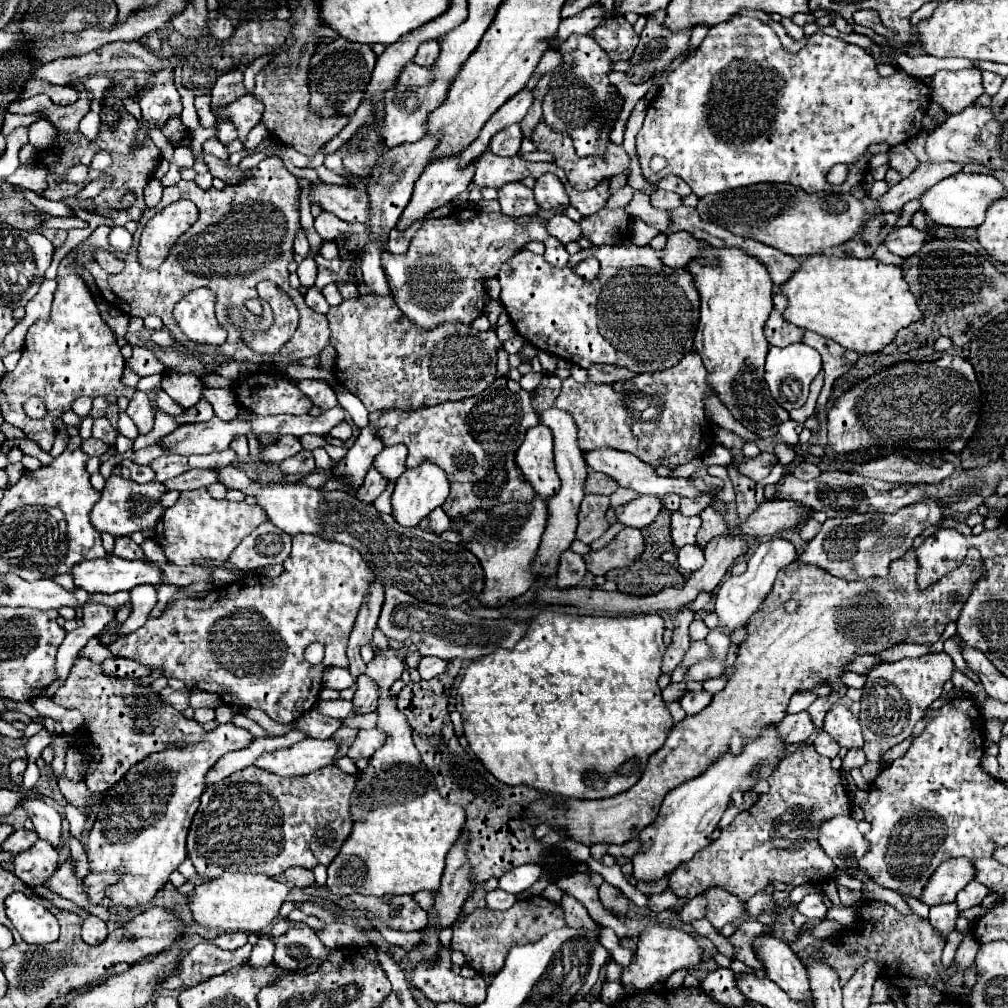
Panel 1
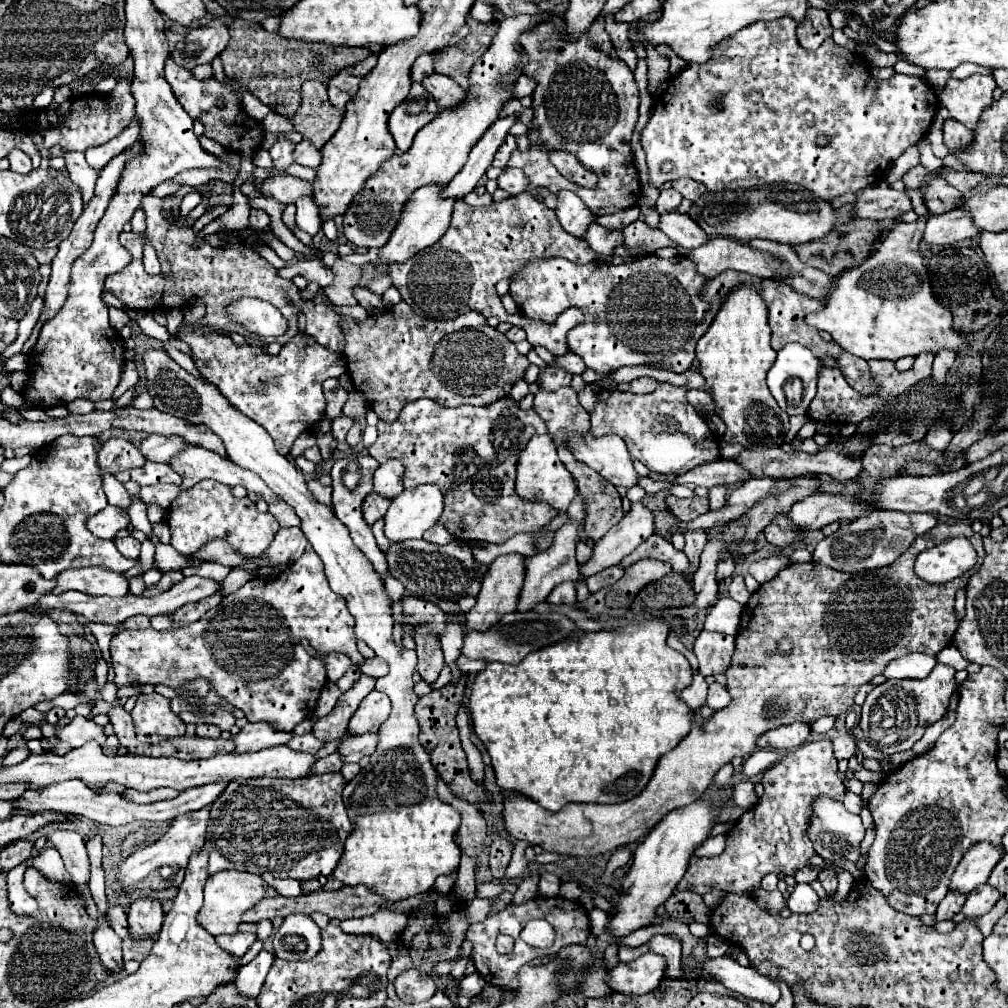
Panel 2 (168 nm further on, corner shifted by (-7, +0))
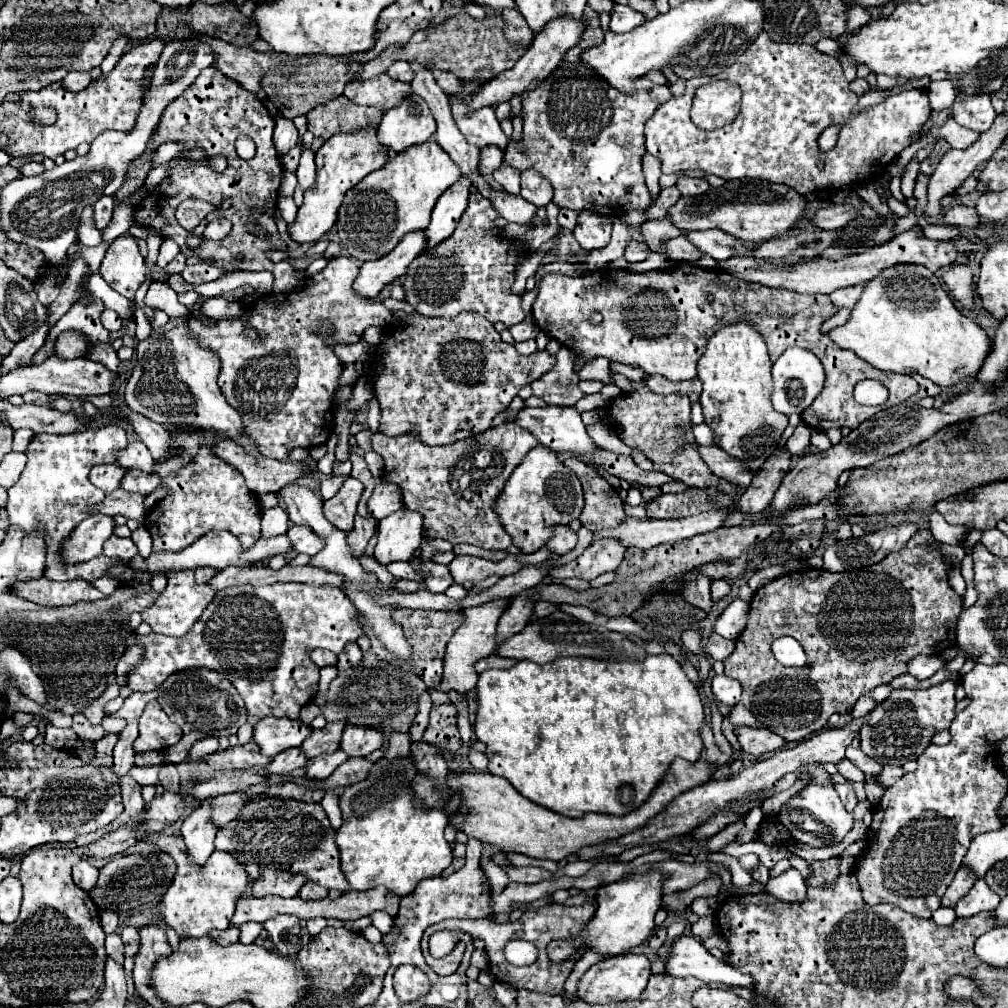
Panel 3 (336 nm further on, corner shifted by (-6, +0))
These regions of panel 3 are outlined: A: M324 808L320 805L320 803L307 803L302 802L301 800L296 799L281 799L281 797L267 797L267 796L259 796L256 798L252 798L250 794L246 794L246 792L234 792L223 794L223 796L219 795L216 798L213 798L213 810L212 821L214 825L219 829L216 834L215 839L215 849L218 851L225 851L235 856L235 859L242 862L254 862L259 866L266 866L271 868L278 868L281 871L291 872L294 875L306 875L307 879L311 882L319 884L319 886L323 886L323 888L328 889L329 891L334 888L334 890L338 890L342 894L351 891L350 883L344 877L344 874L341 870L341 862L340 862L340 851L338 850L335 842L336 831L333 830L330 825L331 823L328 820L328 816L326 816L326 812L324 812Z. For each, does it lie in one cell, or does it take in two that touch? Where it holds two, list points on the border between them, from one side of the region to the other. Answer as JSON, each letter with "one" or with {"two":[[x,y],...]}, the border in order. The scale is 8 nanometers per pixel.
{"A":{"two":[[253,799],[240,811],[235,819],[219,829]]}}

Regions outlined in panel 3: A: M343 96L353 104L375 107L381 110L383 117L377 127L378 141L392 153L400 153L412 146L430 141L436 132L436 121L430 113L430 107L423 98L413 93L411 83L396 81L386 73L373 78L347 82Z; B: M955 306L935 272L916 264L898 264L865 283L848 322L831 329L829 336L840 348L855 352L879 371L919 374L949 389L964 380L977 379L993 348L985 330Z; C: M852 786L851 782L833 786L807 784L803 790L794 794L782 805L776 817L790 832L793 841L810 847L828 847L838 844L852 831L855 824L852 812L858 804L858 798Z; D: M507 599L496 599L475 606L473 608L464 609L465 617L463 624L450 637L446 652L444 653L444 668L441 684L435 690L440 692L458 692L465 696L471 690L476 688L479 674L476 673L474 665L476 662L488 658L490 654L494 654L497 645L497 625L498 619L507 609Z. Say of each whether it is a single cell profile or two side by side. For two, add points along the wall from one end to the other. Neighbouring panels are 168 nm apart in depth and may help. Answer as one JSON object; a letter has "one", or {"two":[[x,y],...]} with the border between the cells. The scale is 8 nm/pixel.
{"A":{"two":[[412,93],[396,106],[383,113]]},"B":"one","C":{"two":[[833,786],[839,800],[851,814]]},"D":"one"}

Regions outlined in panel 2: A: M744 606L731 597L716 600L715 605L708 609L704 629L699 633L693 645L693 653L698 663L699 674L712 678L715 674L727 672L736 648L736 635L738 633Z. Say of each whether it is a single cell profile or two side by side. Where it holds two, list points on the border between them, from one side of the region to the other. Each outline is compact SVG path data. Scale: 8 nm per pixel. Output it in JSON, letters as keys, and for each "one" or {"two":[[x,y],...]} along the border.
{"A":{"two":[[704,630],[719,631],[735,637]]}}

